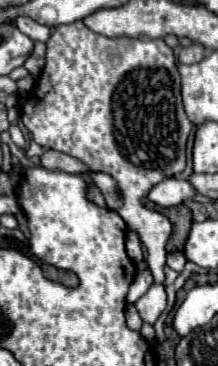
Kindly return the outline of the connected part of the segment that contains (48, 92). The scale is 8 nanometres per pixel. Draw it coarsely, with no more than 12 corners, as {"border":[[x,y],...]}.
{"border":[[58,26],[22,106],[34,142],[110,174],[164,284],[142,196],[186,168],[164,40]]}

